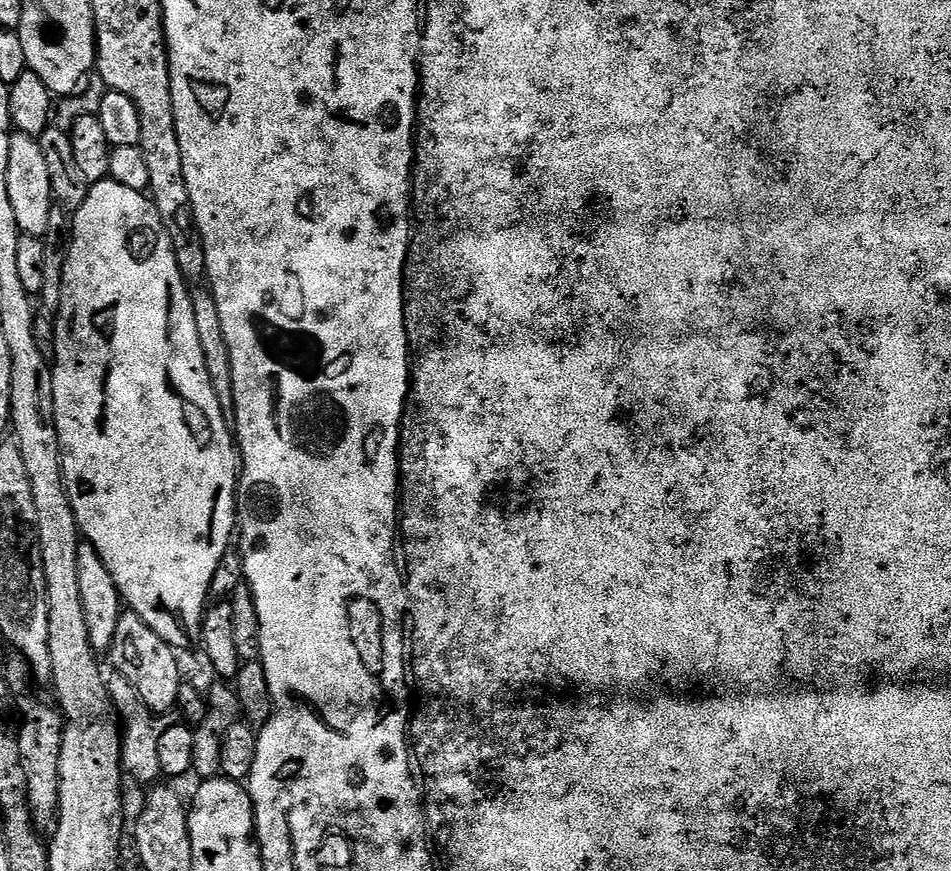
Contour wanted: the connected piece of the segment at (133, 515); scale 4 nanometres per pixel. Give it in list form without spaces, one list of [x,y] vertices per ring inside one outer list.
[[[105,178],[89,187],[86,202],[75,209],[73,216],[76,217],[72,220],[72,245],[68,248],[68,261],[62,269],[64,281],[60,287],[60,317],[56,320],[56,373],[50,376],[50,395],[60,439],[64,485],[68,488],[68,497],[76,515],[76,526],[86,537],[87,543],[94,545],[103,558],[123,603],[138,613],[152,627],[154,634],[158,634],[173,648],[183,650],[191,640],[201,639],[208,596],[212,592],[212,579],[222,558],[230,550],[228,535],[231,532],[233,535],[238,528],[238,485],[242,475],[238,440],[215,394],[206,354],[199,340],[193,293],[184,281],[172,236],[164,225],[165,213],[159,212],[145,193],[130,190],[130,186]]]

